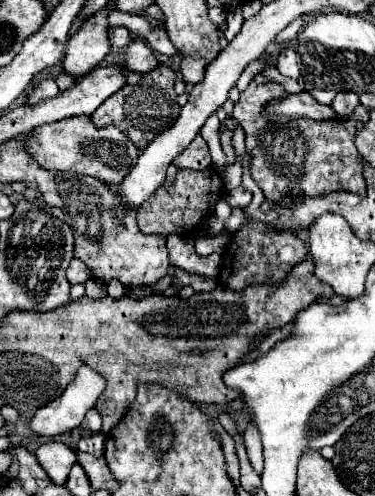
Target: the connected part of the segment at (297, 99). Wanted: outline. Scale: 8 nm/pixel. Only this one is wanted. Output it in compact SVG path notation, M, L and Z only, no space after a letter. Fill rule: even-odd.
M306 91L302 93L288 93L282 99L274 99L264 107L264 115L284 115L284 117L310 117L310 119L334 119L336 113L330 105L320 105L312 95Z

